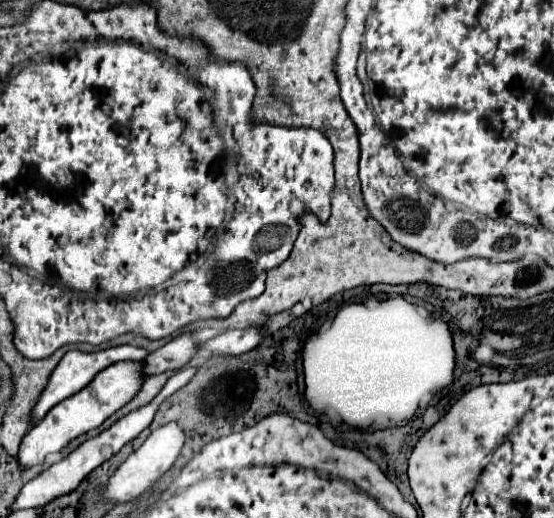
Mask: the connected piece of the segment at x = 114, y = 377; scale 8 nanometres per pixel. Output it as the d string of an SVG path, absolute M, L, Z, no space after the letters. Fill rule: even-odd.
M121 362L121 364L101 370L101 374L97 374L97 378L93 378L93 382L89 382L89 386L85 386L85 390L79 390L77 394L73 394L67 400L53 406L53 410L25 434L19 454L17 454L19 466L23 470L41 466L45 462L47 454L59 452L71 440L75 440L79 434L87 434L89 430L97 428L105 418L109 418L115 410L119 410L125 402L129 402L141 388L141 384L143 384L141 362Z

